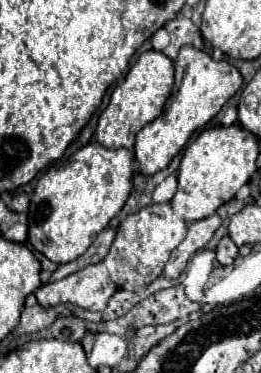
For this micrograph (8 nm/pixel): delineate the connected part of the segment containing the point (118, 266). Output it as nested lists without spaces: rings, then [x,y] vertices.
[[[154,203],[138,213],[128,215],[116,233],[116,239],[110,247],[110,253],[104,257],[104,267],[108,269],[112,281],[120,289],[126,291],[140,291],[146,285],[150,285],[156,277],[162,275],[162,269],[176,245],[180,245],[186,237],[186,223],[182,219],[176,219],[172,213],[170,203]]]

